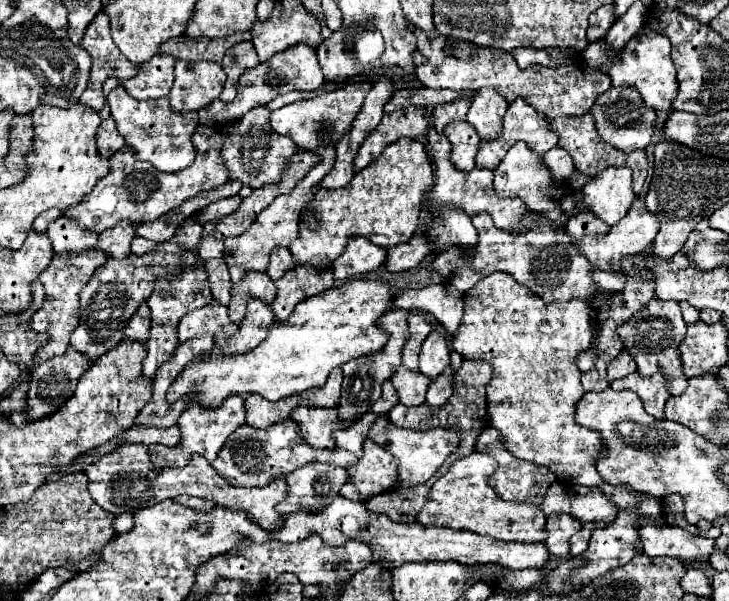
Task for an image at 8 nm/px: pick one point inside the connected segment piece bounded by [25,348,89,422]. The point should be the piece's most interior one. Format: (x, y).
(53, 382)

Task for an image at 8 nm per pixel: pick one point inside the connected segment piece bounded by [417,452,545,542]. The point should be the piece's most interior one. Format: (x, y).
(461, 500)

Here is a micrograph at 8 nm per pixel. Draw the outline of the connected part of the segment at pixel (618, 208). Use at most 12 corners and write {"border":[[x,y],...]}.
{"border":[[601,170],[581,192],[607,224],[625,218],[633,172]]}

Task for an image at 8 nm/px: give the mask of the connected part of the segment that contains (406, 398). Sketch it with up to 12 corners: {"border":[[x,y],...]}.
{"border":[[401,366],[389,380],[401,404],[421,406],[431,380]]}

